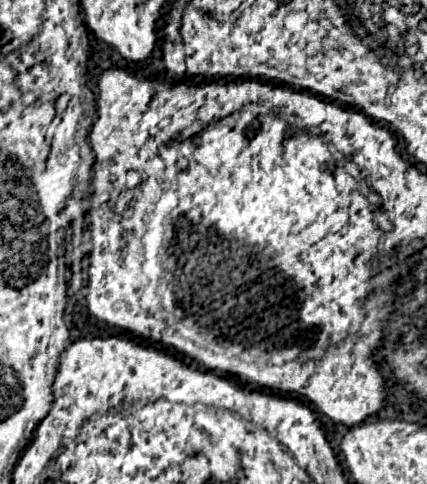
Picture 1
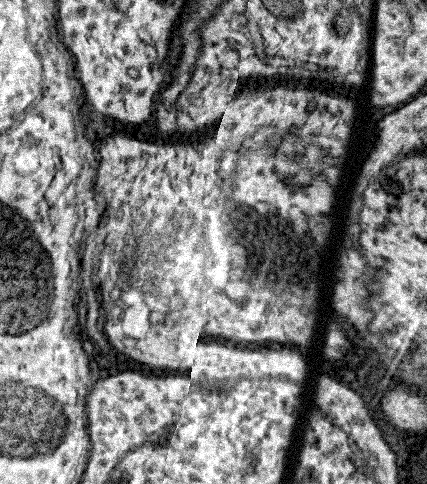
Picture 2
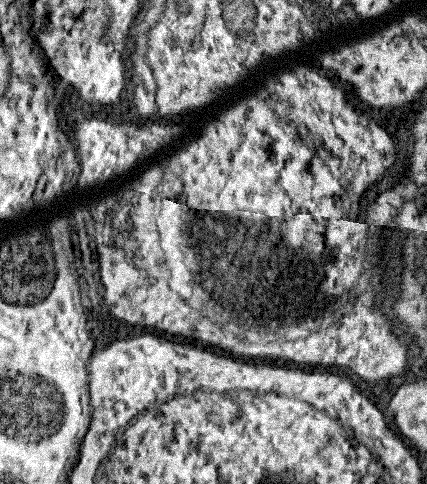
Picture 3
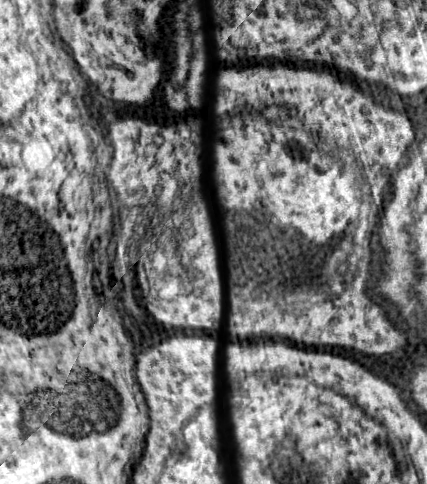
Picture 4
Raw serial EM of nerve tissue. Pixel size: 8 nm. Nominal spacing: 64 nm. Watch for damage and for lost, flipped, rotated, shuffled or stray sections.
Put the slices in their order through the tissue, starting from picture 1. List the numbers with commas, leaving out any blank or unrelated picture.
1, 3, 4, 2

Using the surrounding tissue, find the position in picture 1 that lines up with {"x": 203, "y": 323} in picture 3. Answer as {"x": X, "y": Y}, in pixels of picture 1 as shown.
{"x": 178, "y": 328}

